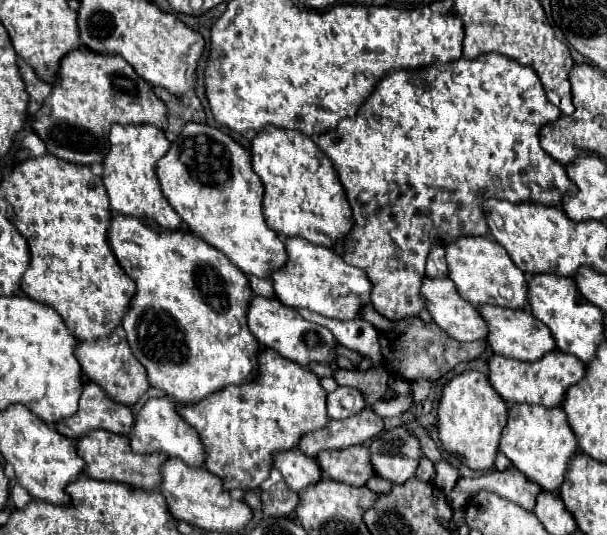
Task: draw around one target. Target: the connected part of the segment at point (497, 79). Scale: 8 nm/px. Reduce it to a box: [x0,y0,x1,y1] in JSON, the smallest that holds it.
[317,54,577,320]

